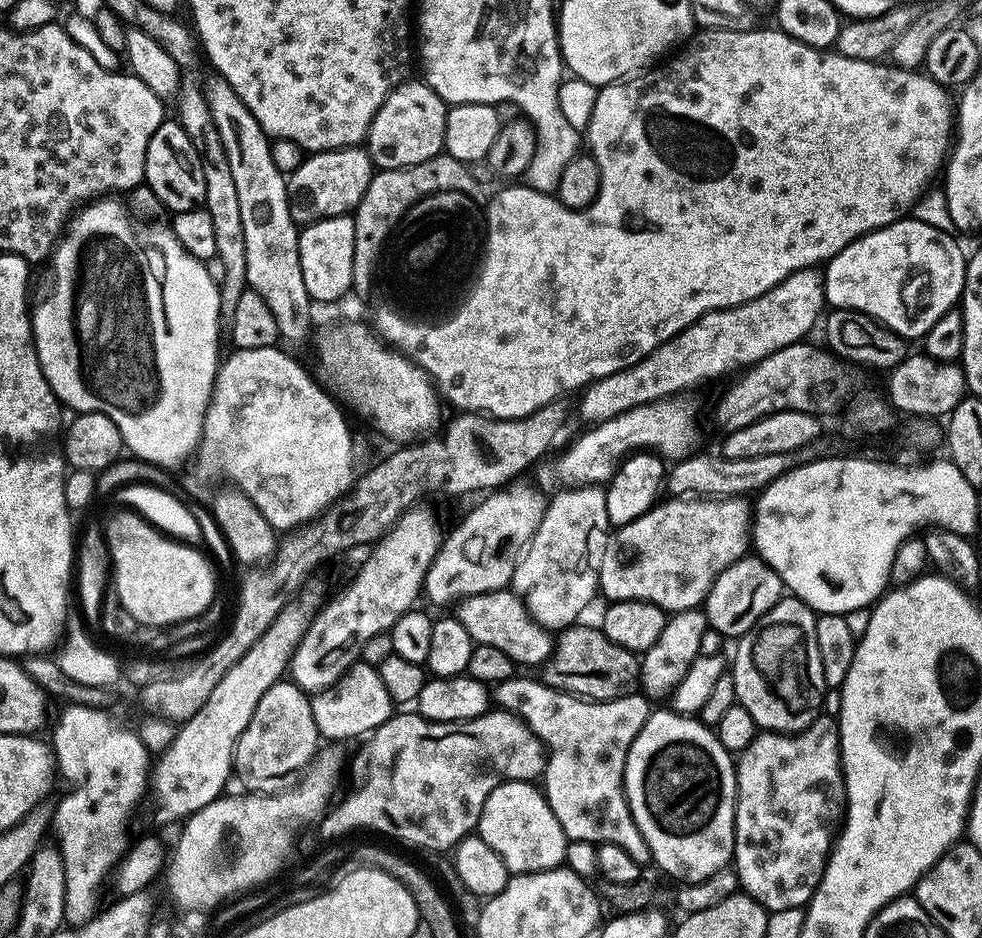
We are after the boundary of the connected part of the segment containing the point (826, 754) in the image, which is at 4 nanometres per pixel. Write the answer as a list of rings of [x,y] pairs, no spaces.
[[[821,714],[809,728],[803,728],[800,732],[765,732],[761,731],[746,746],[744,752],[739,753],[736,765],[736,841],[734,842],[734,869],[736,876],[740,879],[743,895],[752,900],[757,900],[763,908],[767,908],[769,913],[778,910],[790,910],[791,908],[804,908],[812,895],[816,892],[816,887],[820,885],[820,879],[824,873],[825,866],[828,865],[828,854],[832,850],[833,843],[841,827],[846,805],[844,803],[844,772],[840,768],[840,726],[831,715]]]

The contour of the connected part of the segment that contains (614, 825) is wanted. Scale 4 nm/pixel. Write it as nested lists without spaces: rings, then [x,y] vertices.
[[[517,674],[511,680],[495,685],[494,700],[495,703],[496,700],[500,703],[497,705],[503,711],[512,712],[528,723],[532,733],[544,742],[546,763],[542,791],[548,799],[550,810],[554,810],[554,818],[558,818],[565,837],[569,841],[585,840],[588,844],[597,846],[622,846],[622,850],[626,850],[626,854],[630,854],[634,862],[641,866],[651,865],[652,855],[646,846],[646,838],[642,838],[630,814],[630,806],[624,793],[626,758],[630,754],[634,738],[638,738],[638,730],[642,730],[648,717],[649,697],[633,694],[613,700],[589,700],[583,696],[574,696],[571,692],[559,692],[557,688],[544,683],[543,679],[527,680],[523,674]]]

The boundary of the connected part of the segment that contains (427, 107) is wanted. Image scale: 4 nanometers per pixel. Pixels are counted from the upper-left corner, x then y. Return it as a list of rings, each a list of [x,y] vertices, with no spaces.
[[[405,82],[393,88],[374,114],[368,131],[366,151],[377,169],[405,168],[444,152],[444,127],[449,105],[432,87],[423,82]]]

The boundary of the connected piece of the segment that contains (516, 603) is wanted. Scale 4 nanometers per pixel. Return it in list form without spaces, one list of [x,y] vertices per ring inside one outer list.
[[[511,590],[466,596],[455,605],[455,608],[455,618],[458,622],[462,622],[462,626],[466,626],[466,634],[470,634],[473,645],[494,646],[507,654],[518,666],[543,665],[552,652],[553,633],[533,623],[524,603]]]

